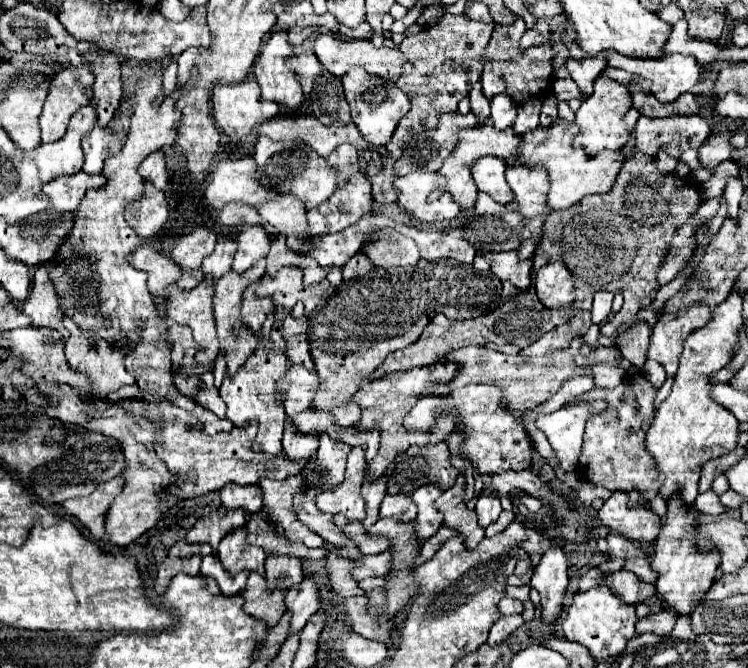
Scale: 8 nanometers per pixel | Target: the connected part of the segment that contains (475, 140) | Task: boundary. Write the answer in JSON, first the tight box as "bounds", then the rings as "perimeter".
{"bounds":[438,121,518,211],"perimeter":[[[486,121],[484,125],[480,127],[474,127],[474,129],[462,129],[458,133],[458,143],[452,151],[452,155],[444,161],[444,165],[440,167],[438,175],[444,177],[446,185],[442,191],[448,191],[454,201],[460,205],[462,211],[466,209],[472,209],[474,203],[476,203],[476,195],[478,195],[478,189],[476,189],[476,183],[470,175],[470,163],[474,163],[474,159],[480,159],[484,155],[494,155],[494,157],[506,157],[506,155],[514,155],[514,147],[518,147],[518,139],[512,131],[512,127],[504,129],[504,131],[498,131],[492,121]]]}

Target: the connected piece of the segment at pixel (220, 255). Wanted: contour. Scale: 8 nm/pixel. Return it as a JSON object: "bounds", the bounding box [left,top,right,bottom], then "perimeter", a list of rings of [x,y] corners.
{"bounds":[202,239,236,283],"perimeter":[[[220,239],[216,243],[216,249],[212,255],[208,255],[202,263],[202,273],[210,275],[212,281],[216,283],[222,275],[232,271],[232,259],[236,255],[236,241],[232,239]]]}

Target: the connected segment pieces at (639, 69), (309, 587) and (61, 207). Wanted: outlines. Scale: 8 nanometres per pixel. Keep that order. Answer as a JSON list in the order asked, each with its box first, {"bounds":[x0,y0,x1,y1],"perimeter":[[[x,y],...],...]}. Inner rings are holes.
[{"bounds":[608,51,700,103],"perimeter":[[[608,51],[608,65],[612,65],[612,61],[618,69],[623,69],[628,73],[638,73],[643,78],[650,79],[652,81],[652,95],[660,103],[674,103],[682,93],[690,91],[700,79],[698,61],[694,57],[686,57],[686,55],[664,55],[662,59],[638,59]]]},{"bounds":[286,579,318,635],"perimeter":[[[304,579],[300,587],[294,587],[294,591],[288,591],[286,595],[286,613],[290,613],[290,629],[288,635],[296,635],[304,629],[306,621],[318,611],[318,589],[312,579]]]},{"bounds":[42,171,102,213],"perimeter":[[[80,171],[72,177],[50,181],[48,185],[42,187],[42,191],[50,201],[50,207],[48,207],[50,211],[66,213],[66,211],[76,211],[80,199],[88,191],[88,185],[98,187],[98,183],[102,183],[102,175],[86,175]]]}]

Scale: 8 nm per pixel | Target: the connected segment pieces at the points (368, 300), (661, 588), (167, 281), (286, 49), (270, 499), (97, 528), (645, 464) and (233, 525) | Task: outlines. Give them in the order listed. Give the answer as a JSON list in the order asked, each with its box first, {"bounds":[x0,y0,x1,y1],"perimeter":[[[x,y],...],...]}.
[{"bounds":[308,259,502,427],"perimeter":[[[420,259],[416,267],[374,267],[360,279],[342,281],[332,297],[308,317],[308,341],[320,379],[312,411],[330,413],[338,427],[352,427],[358,415],[348,415],[344,409],[360,387],[362,375],[374,371],[386,353],[414,343],[436,313],[460,321],[492,311],[500,305],[500,289],[502,281],[492,271],[476,271],[456,259]]]},{"bounds":[652,495,718,617],"perimeter":[[[678,495],[668,499],[666,523],[662,525],[660,535],[654,541],[654,555],[652,555],[652,571],[658,573],[654,581],[656,595],[662,601],[662,605],[672,609],[678,617],[692,613],[692,609],[702,601],[706,591],[712,587],[714,573],[718,569],[718,555],[702,555],[700,551],[694,551],[690,543],[686,543],[686,527],[694,527],[694,523],[698,521],[686,517],[684,511],[686,505]]]},{"bounds":[128,243,180,297],"perimeter":[[[140,243],[130,255],[128,255],[128,263],[138,269],[144,271],[148,275],[148,291],[154,297],[166,297],[166,287],[178,281],[180,275],[180,267],[170,259],[160,255],[158,251],[154,251],[152,247],[148,247],[146,243]]]},{"bounds":[254,31,304,109],"perimeter":[[[274,31],[254,63],[254,77],[262,89],[262,99],[274,101],[282,109],[298,109],[304,101],[298,79],[284,65],[284,59],[292,53],[294,47],[288,43],[286,31]]]},{"bounds":[258,475,324,547],"perimeter":[[[292,475],[284,481],[260,479],[258,485],[264,495],[262,513],[266,515],[268,523],[280,525],[284,529],[286,541],[290,541],[290,543],[302,541],[306,547],[322,547],[324,539],[320,535],[316,535],[314,531],[310,531],[306,525],[302,525],[294,517],[294,509],[292,509],[294,493],[298,493],[300,489],[308,489],[310,483],[314,483],[314,479],[312,477],[306,479],[304,475]]]},{"bounds":[62,479,122,539],"perimeter":[[[112,479],[102,483],[100,487],[96,487],[94,493],[86,495],[86,497],[78,497],[78,499],[68,499],[62,503],[62,509],[76,517],[90,533],[94,539],[106,539],[104,533],[104,515],[106,515],[106,507],[110,507],[114,495],[118,495],[118,491],[122,489],[122,479]]]},{"bounds":[566,373,662,499],"perimeter":[[[638,373],[634,377],[626,377],[614,389],[596,387],[566,403],[566,405],[574,405],[586,399],[604,399],[608,403],[608,407],[602,413],[592,415],[586,423],[582,455],[578,459],[578,473],[582,479],[594,485],[602,485],[610,491],[638,489],[646,499],[658,495],[658,483],[662,483],[662,479],[658,479],[658,473],[654,471],[654,461],[650,459],[650,455],[646,455],[646,447],[644,447],[646,431],[654,419],[654,397],[656,397],[656,389],[646,381],[642,373]]]},{"bounds":[186,509,246,555],"perimeter":[[[218,509],[212,511],[210,515],[202,517],[186,535],[188,543],[208,543],[214,549],[214,555],[218,553],[220,541],[232,533],[234,529],[240,529],[246,525],[246,513],[242,509],[228,511],[228,509]]]}]

